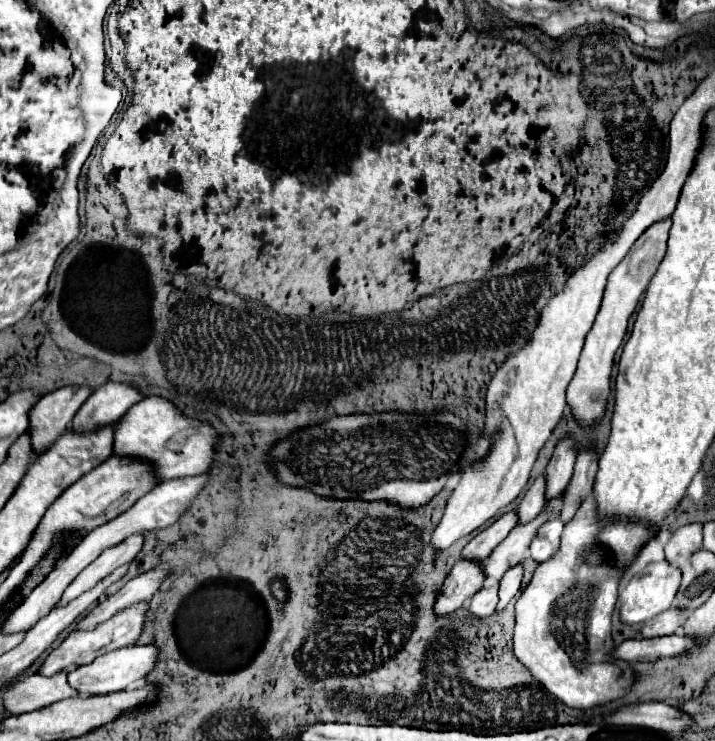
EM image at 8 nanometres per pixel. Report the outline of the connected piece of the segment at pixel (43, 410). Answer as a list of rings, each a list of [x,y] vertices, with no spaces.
[[[68,385],[44,395],[30,411],[34,457],[50,447],[72,423],[80,405],[94,393],[90,385]]]

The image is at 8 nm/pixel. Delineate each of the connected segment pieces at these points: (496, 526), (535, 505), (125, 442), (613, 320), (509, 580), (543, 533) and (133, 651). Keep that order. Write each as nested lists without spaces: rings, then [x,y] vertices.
[[[506,511],[502,517],[498,517],[492,525],[488,525],[484,531],[480,531],[462,551],[462,557],[482,561],[486,559],[496,545],[508,537],[508,533],[516,527],[516,511]]]
[[[544,473],[536,477],[536,481],[532,483],[532,487],[526,491],[524,499],[518,505],[518,523],[526,523],[532,521],[544,507]]]
[[[154,395],[136,403],[118,421],[114,433],[114,453],[150,459],[156,465],[160,483],[164,483],[174,477],[208,473],[216,463],[220,439],[222,433],[216,431],[208,421],[188,417],[170,399]]]
[[[670,217],[668,221],[658,221],[656,225],[650,225],[642,237],[638,237],[632,245],[632,251],[626,253],[624,261],[616,265],[616,269],[608,277],[608,285],[604,289],[604,301],[600,305],[600,313],[596,315],[596,321],[592,329],[588,331],[580,361],[578,361],[578,371],[574,379],[568,385],[568,407],[574,413],[574,417],[580,419],[582,425],[594,423],[602,413],[604,405],[610,393],[610,371],[614,363],[614,353],[622,345],[622,339],[626,335],[626,325],[630,315],[634,313],[640,295],[646,291],[650,279],[654,277],[658,265],[664,259],[666,253],[666,241],[668,241],[668,231],[670,231]]]
[[[522,563],[520,565],[514,565],[512,569],[508,569],[508,573],[504,573],[504,577],[500,581],[500,601],[498,601],[496,611],[502,611],[508,605],[508,601],[520,591],[522,575],[524,575]]]
[[[550,519],[548,523],[544,523],[538,529],[538,535],[534,537],[534,541],[530,545],[530,553],[532,553],[534,561],[538,561],[538,563],[548,561],[552,557],[552,553],[556,553],[556,549],[560,549],[562,529],[564,529],[564,523],[560,519]]]
[[[132,645],[132,647],[124,647],[124,649],[116,649],[110,651],[106,655],[102,655],[100,659],[78,667],[76,671],[68,673],[68,683],[84,695],[108,695],[114,691],[120,691],[118,687],[136,687],[142,679],[146,679],[146,675],[156,667],[158,661],[158,649],[156,645]]]

